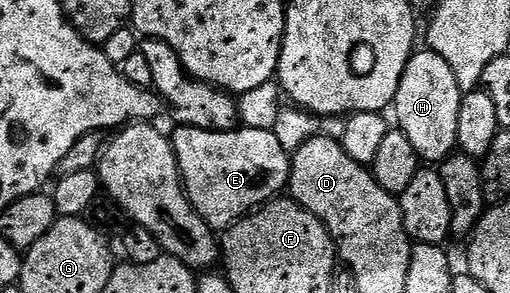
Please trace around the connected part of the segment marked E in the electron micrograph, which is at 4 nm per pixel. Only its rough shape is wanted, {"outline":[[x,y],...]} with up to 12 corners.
{"outline":[[180,126],[188,201],[227,230],[292,178],[273,132]]}

